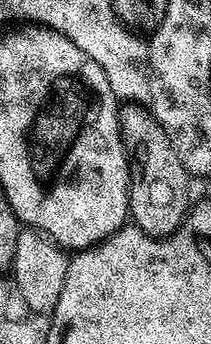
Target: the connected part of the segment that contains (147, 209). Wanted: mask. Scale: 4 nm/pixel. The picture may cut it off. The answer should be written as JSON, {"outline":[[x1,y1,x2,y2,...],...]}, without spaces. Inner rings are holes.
{"outline":[[120,104,119,130,131,167,131,198,127,204,130,220,151,237,167,237,183,222,189,212,189,174,175,154,173,143,169,141,165,128,161,127,161,123,146,104]]}

